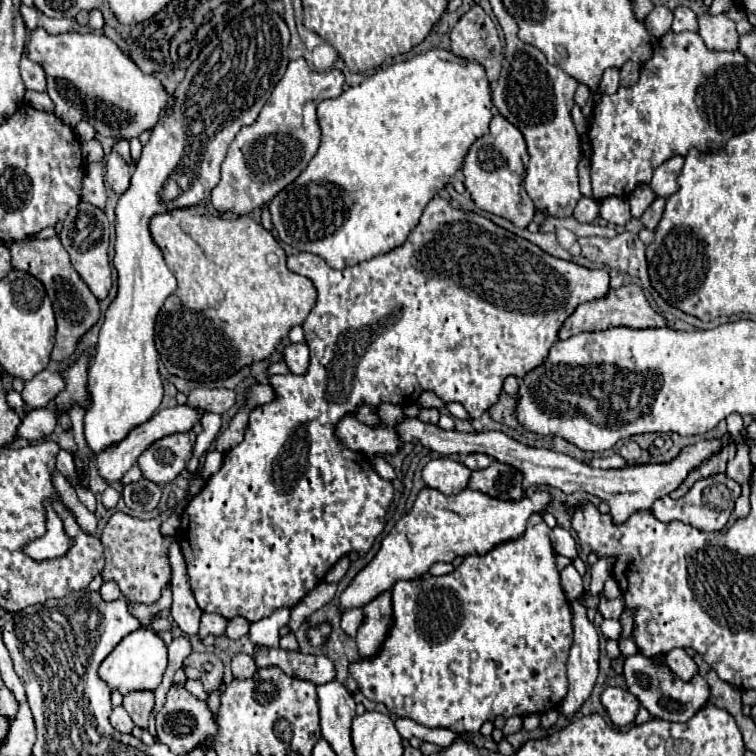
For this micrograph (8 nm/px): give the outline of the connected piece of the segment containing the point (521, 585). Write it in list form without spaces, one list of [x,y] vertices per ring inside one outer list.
[[[530,515],[526,531],[518,539],[512,539],[510,543],[500,543],[498,547],[494,547],[494,551],[488,551],[486,555],[464,557],[462,565],[448,575],[398,581],[392,589],[392,611],[394,611],[394,625],[390,629],[390,635],[384,639],[382,647],[378,649],[378,655],[372,655],[370,659],[362,657],[350,663],[348,671],[356,679],[358,689],[362,691],[364,697],[376,703],[384,703],[388,711],[398,717],[410,717],[426,727],[448,727],[456,733],[476,733],[486,721],[494,721],[494,717],[498,715],[508,719],[512,715],[524,717],[530,713],[546,713],[550,709],[556,709],[560,701],[566,697],[568,691],[566,659],[572,643],[572,611],[560,587],[560,571],[556,567],[556,553],[550,543],[550,527],[544,523],[542,515]]]

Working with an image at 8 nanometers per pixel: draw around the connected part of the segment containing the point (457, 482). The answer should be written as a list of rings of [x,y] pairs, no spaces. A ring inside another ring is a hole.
[[[438,457],[438,459],[430,459],[424,465],[422,479],[428,487],[440,489],[440,493],[444,495],[456,495],[462,489],[466,489],[470,473],[472,471],[460,461],[454,461],[450,457]]]

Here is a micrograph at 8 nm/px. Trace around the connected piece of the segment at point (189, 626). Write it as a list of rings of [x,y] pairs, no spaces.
[[[174,541],[174,547],[168,549],[168,559],[170,559],[170,569],[172,569],[172,593],[174,593],[174,603],[172,603],[172,619],[178,623],[178,627],[194,637],[198,635],[198,627],[200,627],[200,607],[194,601],[194,595],[190,591],[190,583],[188,583],[188,575],[186,575],[186,563],[180,551],[178,541]]]

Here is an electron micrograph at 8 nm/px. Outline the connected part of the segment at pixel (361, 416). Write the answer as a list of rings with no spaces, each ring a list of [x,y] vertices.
[[[358,407],[358,411],[354,411],[352,417],[360,423],[370,423],[370,427],[378,425],[378,411],[370,411],[370,407]]]

